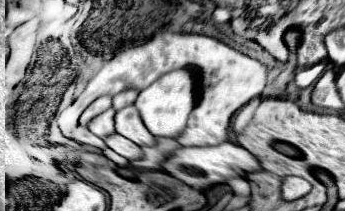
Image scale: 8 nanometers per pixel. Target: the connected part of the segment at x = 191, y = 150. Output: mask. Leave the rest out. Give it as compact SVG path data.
M223 143L217 147L179 147L163 165L161 169L165 173L169 173L171 177L179 179L181 183L191 185L195 191L207 191L215 185L225 183L229 177L235 175L245 175L247 171L257 169L257 161L253 159L253 155L249 155L249 151L245 151L239 145L233 143Z

